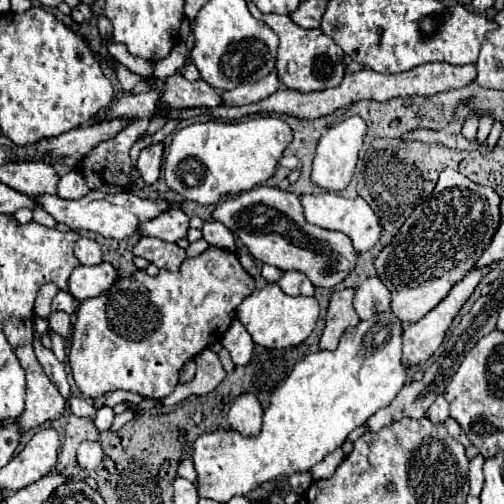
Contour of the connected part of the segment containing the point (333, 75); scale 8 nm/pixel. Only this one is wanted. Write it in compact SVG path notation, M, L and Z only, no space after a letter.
M258 15L258 17L268 27L272 27L274 33L280 37L276 73L282 85L300 93L310 93L328 87L338 87L342 83L344 51L328 35L324 35L322 29L302 29L290 19L290 15Z

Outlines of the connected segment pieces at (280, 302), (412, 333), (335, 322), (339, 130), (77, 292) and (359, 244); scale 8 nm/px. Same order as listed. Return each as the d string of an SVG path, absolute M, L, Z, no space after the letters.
M268 283L260 291L252 293L238 305L236 319L246 327L246 331L252 335L256 345L268 347L268 349L284 349L284 347L296 347L314 331L318 321L318 301L314 297L290 297L282 293L278 283Z
M482 267L482 269L472 269L458 285L454 285L454 289L432 309L428 311L420 321L416 323L410 323L406 329L404 329L404 361L408 367L412 365L418 365L418 363L424 363L438 347L440 343L444 341L444 335L452 323L452 319L458 315L458 311L462 309L462 305L468 301L468 297L474 293L476 285L482 281L482 277L490 271L490 267Z
M342 289L332 293L326 315L326 327L320 337L320 349L334 351L338 347L338 339L344 333L344 329L358 325L360 319L352 307L352 297L354 297L354 289Z
M350 117L342 123L332 125L322 139L318 141L318 149L316 149L316 157L312 163L312 183L326 189L326 191L342 191L348 187L348 183L352 181L354 169L356 169L356 161L358 161L358 151L362 147L366 135L366 123L360 117Z
M100 263L94 267L86 267L80 265L74 269L72 277L70 277L70 287L68 291L78 299L90 299L90 297L98 297L100 293L104 293L106 289L110 289L116 281L118 281L118 269L110 263Z
M322 193L322 195L302 195L300 199L302 199L306 221L310 221L312 225L318 225L322 229L332 229L332 231L346 233L352 239L354 249L358 253L370 251L378 243L378 239L382 235L380 217L374 213L374 209L362 197L346 199L346 197L340 197L336 193Z

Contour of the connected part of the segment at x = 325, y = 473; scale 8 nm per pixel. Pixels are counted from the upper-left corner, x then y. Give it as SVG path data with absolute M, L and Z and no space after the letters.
M336 449L334 453L326 455L320 463L316 463L316 465L310 469L312 479L314 479L314 481L320 481L320 479L328 479L328 477L332 477L334 471L336 471L336 467L338 467L338 463L340 463L342 459L344 459L342 449Z

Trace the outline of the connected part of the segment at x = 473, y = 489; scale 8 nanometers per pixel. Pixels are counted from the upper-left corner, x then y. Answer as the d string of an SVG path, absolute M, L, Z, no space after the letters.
M478 455L470 461L470 473L468 473L468 479L470 479L470 495L480 495L482 491L482 485L484 485L484 475L482 475L482 463L484 463L484 457Z

